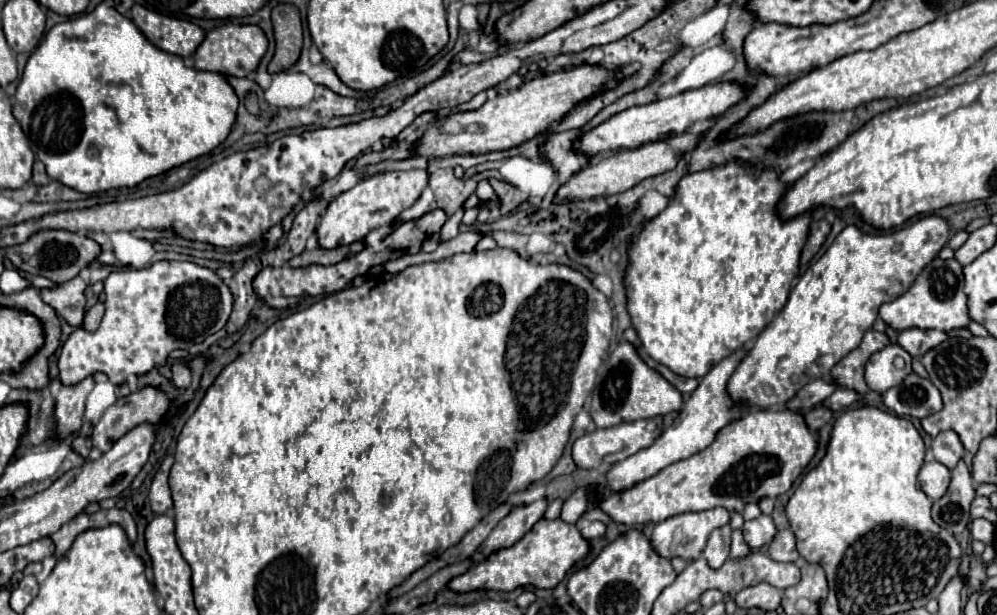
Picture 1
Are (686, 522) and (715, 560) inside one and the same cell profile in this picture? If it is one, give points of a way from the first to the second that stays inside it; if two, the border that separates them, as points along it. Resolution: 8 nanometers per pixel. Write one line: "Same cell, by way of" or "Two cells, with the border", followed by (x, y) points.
Two cells, with the border (702, 556), (702, 552), (705, 550), (709, 535), (711, 535), (711, 533), (715, 529), (718, 529), (719, 527), (729, 524)

